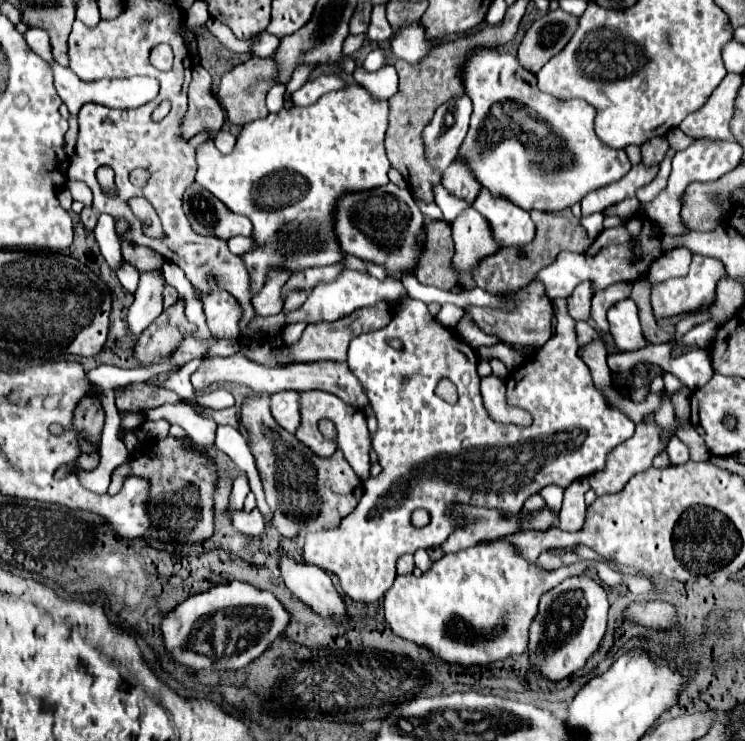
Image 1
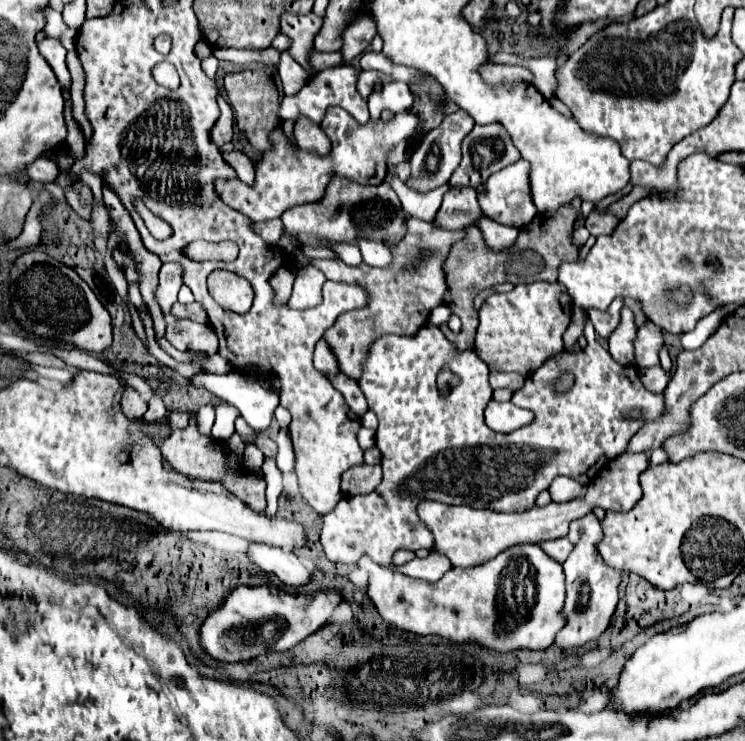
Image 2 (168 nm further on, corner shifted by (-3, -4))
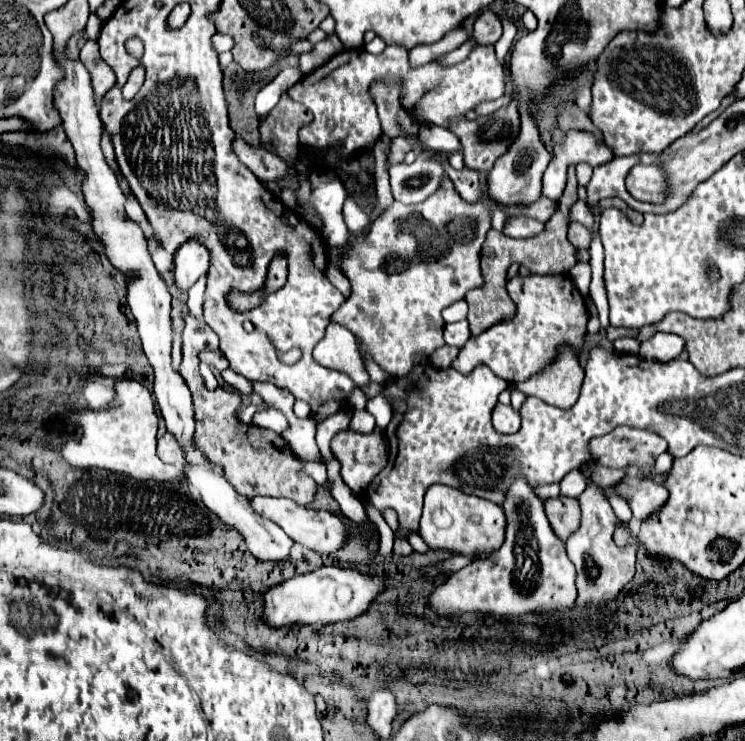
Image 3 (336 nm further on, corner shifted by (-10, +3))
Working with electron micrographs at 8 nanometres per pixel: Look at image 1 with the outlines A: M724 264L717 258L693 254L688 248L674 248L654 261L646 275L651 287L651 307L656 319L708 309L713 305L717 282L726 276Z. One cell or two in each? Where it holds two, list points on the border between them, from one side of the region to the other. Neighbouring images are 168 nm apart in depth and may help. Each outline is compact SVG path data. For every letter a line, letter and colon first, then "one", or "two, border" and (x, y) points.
A: two, border (692, 255), (686, 275), (665, 279), (652, 285)

